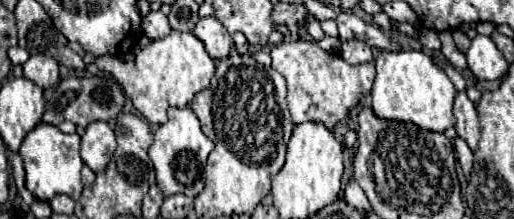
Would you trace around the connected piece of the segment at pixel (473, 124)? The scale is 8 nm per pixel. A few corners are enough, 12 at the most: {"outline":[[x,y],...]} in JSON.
{"outline":[[457,94],[457,134],[475,152],[481,126],[475,104]]}

